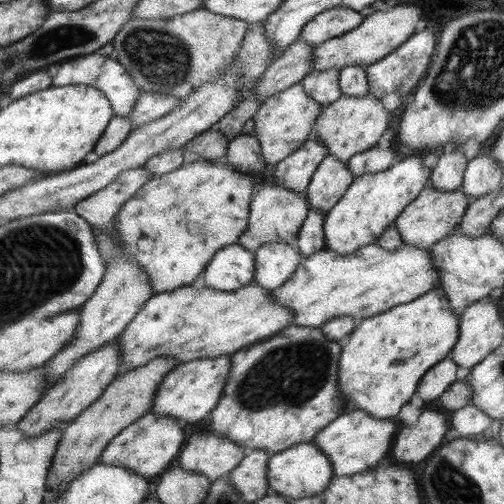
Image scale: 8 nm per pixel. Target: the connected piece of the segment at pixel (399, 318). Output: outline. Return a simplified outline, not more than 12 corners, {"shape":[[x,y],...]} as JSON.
{"shape":[[441,288],[325,322],[345,403],[394,419],[450,354]]}

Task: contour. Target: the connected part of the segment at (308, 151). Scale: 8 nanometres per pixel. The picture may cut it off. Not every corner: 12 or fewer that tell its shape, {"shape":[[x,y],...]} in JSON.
{"shape":[[310,136],[276,164],[274,186],[305,192],[328,149]]}

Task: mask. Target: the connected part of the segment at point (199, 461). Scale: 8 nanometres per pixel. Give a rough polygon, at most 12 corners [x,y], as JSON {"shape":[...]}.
{"shape":[[205,429],[185,441],[180,466],[212,483],[247,451]]}

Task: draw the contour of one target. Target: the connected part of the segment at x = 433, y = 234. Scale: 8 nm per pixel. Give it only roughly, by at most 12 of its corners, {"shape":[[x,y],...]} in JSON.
{"shape":[[425,187],[374,242],[429,249],[458,228],[470,200]]}

